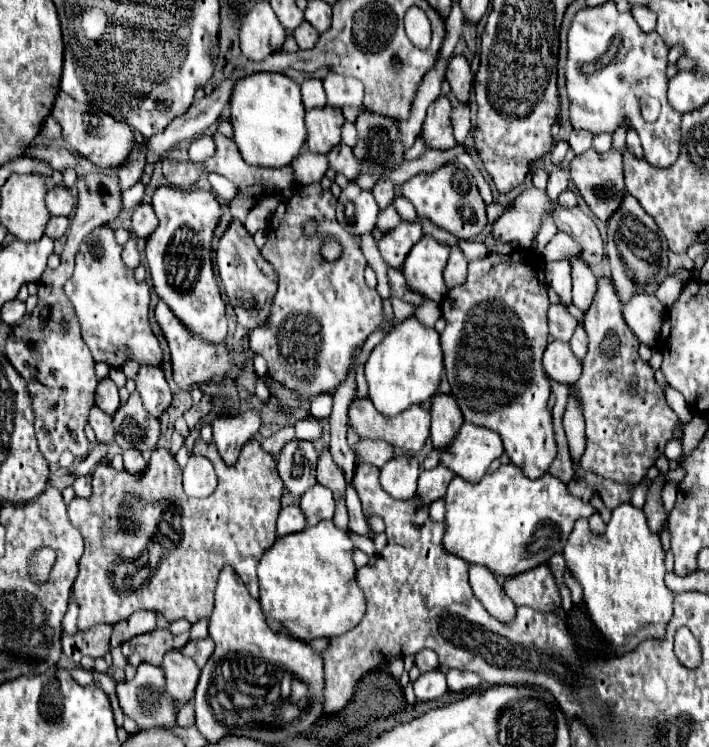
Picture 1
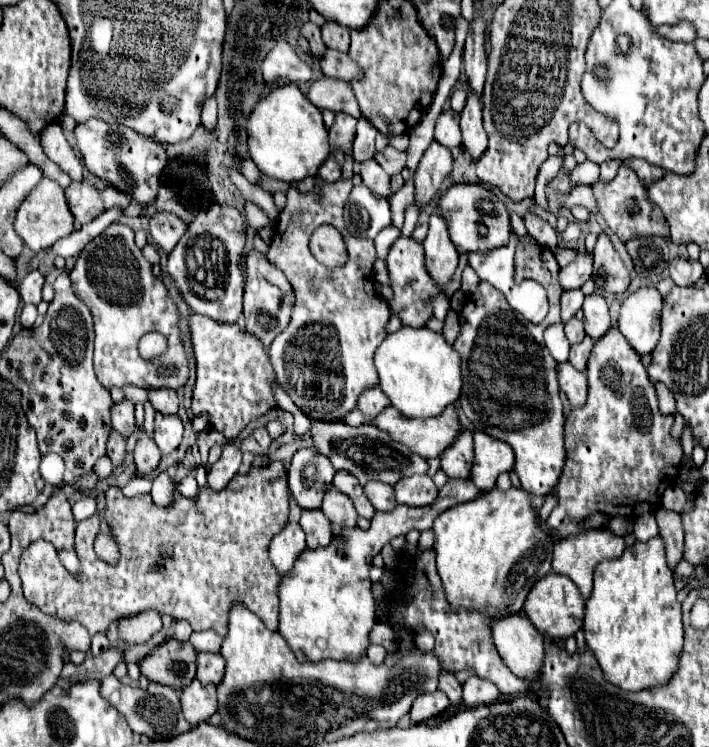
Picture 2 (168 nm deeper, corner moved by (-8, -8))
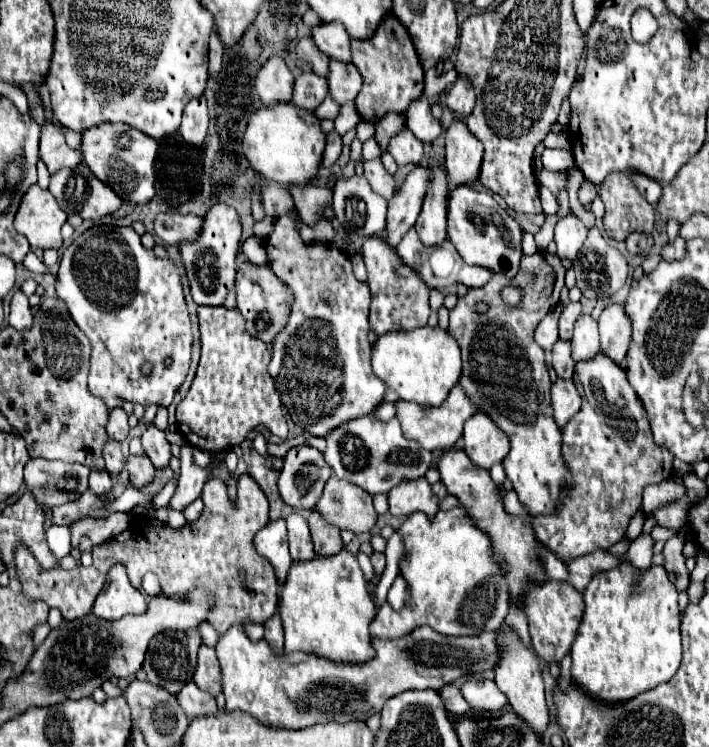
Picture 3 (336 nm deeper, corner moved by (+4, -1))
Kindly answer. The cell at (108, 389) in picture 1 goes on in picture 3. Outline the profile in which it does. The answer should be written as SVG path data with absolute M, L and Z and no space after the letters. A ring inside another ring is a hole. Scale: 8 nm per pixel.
M114 407L110 411L110 417L108 417L108 425L106 425L106 431L108 431L108 437L116 439L116 441L124 441L128 437L128 415L122 407Z

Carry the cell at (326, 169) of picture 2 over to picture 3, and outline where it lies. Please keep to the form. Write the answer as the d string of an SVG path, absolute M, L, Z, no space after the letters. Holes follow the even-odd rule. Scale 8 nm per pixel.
M332 131L326 137L326 149L324 149L324 155L322 155L322 167L332 167L336 163L336 159L340 157L340 151L342 151L340 135L336 131Z

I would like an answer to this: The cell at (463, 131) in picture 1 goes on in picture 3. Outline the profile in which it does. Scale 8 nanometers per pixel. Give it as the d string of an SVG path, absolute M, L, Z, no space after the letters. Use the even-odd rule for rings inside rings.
M424 95L418 97L416 101L412 101L412 105L408 107L406 125L424 143L430 143L430 141L438 139L440 133L442 133L442 125L440 125L438 119L432 117L430 103Z

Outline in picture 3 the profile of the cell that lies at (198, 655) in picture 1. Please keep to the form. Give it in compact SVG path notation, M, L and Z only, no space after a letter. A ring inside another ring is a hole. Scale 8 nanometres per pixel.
M200 645L198 667L196 667L196 673L194 673L194 683L200 689L204 689L204 691L208 691L212 695L218 695L222 691L220 665L218 665L214 649L208 647L208 645Z

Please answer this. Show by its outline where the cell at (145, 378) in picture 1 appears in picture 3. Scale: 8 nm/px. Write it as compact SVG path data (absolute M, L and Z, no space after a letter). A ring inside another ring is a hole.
M150 423L146 427L146 431L142 433L142 447L148 453L154 467L166 467L168 465L168 461L172 457L170 443L166 439L166 433L162 429L158 429L154 423Z

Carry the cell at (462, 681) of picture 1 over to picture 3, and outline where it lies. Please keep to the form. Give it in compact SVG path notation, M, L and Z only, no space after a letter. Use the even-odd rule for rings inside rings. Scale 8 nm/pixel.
M468 679L460 691L474 711L500 711L508 703L492 679Z

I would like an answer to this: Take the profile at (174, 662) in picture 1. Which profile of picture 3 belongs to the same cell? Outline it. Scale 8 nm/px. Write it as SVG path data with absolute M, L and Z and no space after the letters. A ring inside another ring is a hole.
M190 681L188 685L184 685L184 689L176 695L180 707L184 709L184 713L188 715L188 719L200 717L200 715L208 715L208 713L216 713L216 699L202 691L194 681Z

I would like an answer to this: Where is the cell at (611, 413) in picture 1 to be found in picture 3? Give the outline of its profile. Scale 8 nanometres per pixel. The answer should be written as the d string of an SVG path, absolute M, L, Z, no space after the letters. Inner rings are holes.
M598 351L592 359L576 363L572 379L582 397L582 409L562 429L562 457L572 473L572 485L564 493L560 493L560 507L556 507L556 513L536 515L532 519L532 529L538 541L546 547L550 545L550 549L562 561L568 561L568 557L592 553L592 549L608 549L610 545L620 541L630 519L642 507L640 495L644 491L644 485L654 485L660 483L664 477L670 477L674 459L668 449L660 449L652 441L646 409L640 397L636 397L634 389L630 387L624 367Z

